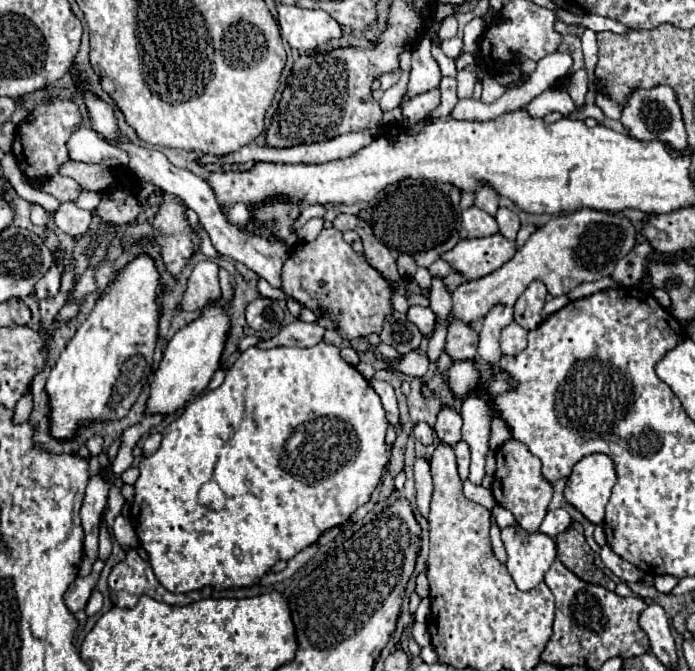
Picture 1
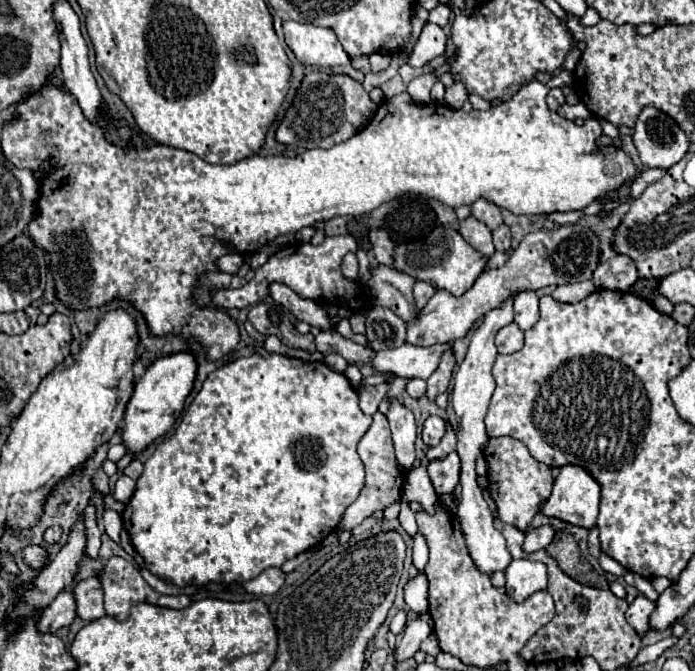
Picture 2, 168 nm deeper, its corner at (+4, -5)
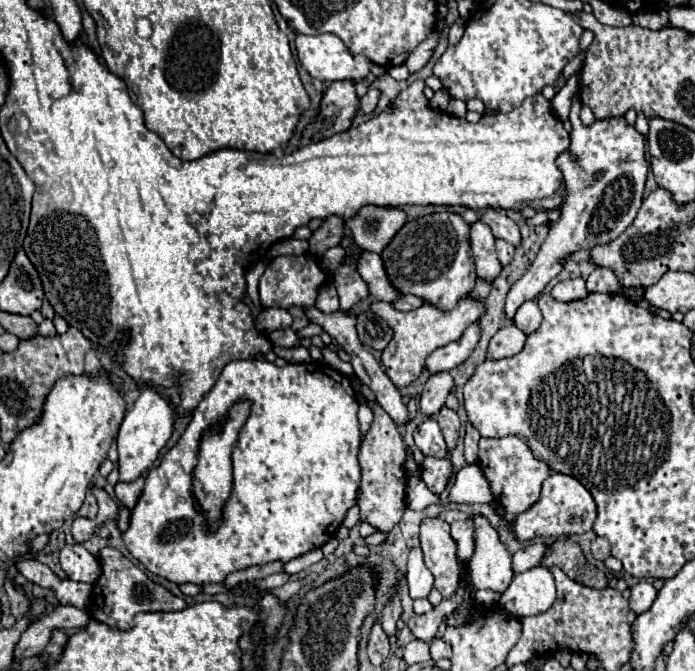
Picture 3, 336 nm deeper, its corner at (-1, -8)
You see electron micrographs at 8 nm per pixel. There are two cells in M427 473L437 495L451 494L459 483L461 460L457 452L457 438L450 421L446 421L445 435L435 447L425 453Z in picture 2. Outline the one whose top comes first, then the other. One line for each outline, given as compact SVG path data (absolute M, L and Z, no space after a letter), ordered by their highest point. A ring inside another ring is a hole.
M447 420L445 435L438 445L428 448L427 453L425 453L425 458L427 460L440 459L452 452L457 452L457 438L450 421Z
M458 452L449 453L440 459L428 460L427 473L437 495L453 493L461 473Z

